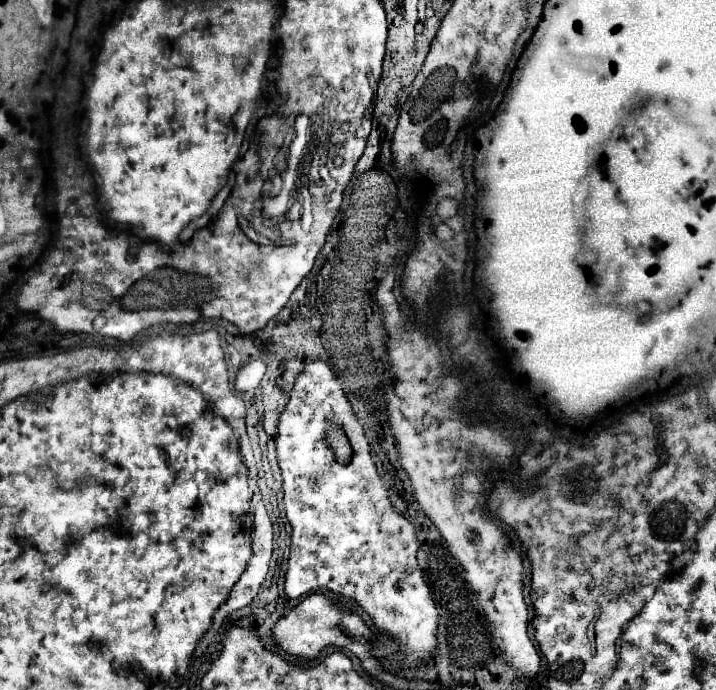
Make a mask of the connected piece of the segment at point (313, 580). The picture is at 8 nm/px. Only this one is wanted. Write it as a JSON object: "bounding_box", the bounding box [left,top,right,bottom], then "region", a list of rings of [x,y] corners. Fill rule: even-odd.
{"bounding_box":[275,360,437,666],"region":[[[323,360],[309,362],[299,374],[297,384],[291,392],[291,400],[279,418],[279,436],[275,442],[283,477],[283,503],[292,527],[289,570],[285,574],[287,598],[301,598],[301,592],[319,590],[331,590],[353,598],[371,616],[379,630],[391,634],[387,652],[391,652],[395,658],[399,656],[411,666],[423,664],[423,660],[431,660],[437,646],[437,608],[417,562],[415,530],[409,520],[405,520],[401,514],[395,514],[387,490],[383,488],[383,482],[369,456],[369,444],[363,436],[363,428],[351,410],[341,382],[333,376],[333,370]],[[329,424],[343,428],[353,448],[353,458],[345,466],[337,464],[335,454],[325,440]]]}

